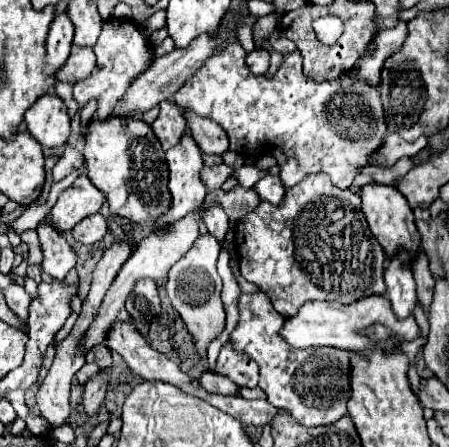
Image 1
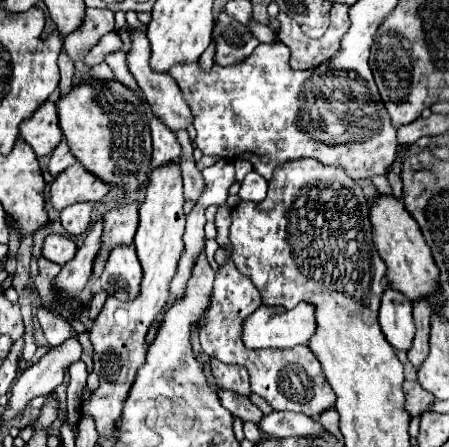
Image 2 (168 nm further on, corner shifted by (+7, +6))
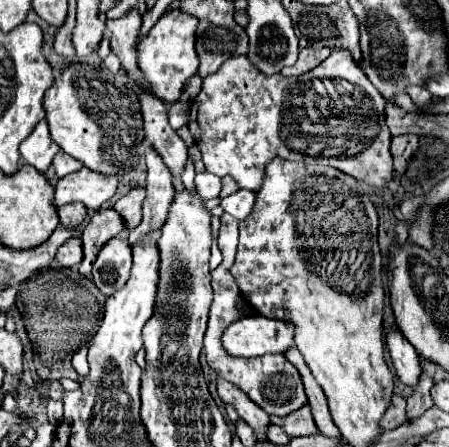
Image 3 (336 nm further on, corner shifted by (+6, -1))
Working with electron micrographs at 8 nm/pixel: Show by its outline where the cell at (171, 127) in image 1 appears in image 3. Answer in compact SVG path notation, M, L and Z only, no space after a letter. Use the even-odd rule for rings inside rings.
M153 147L145 149L145 161L147 161L147 197L143 203L143 221L139 227L135 227L129 233L129 243L133 245L139 241L145 233L161 227L167 219L167 211L175 199L175 187L173 187L173 175L169 167L165 167L161 155L153 151Z

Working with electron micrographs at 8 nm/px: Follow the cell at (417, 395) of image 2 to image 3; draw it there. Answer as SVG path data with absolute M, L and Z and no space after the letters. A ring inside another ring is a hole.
M393 395L389 409L387 409L385 417L381 419L381 427L383 429L395 429L405 421L407 421L407 401L401 395Z

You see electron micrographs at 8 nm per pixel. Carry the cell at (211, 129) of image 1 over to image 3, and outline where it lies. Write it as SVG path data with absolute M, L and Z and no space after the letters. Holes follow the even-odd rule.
M131 11L117 21L107 21L107 29L111 35L111 51L121 59L121 71L125 71L131 79L137 79L137 83L149 91L149 83L145 83L145 75L141 75L141 69L137 67L141 15Z

